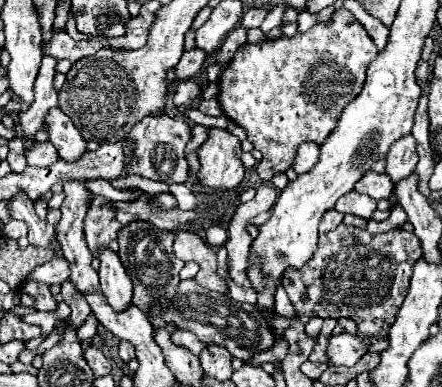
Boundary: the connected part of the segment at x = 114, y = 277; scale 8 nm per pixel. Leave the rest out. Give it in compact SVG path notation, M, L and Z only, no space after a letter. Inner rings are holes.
M110 250L100 252L100 282L102 282L102 292L108 300L108 304L116 310L122 312L132 304L132 282L126 274L126 268L122 266L118 254Z

